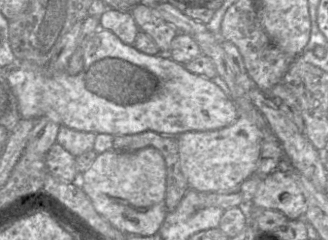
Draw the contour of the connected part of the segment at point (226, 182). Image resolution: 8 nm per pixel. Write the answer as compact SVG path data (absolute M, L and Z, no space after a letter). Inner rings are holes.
M212 33L191 35L199 45L203 55L213 61L217 75L230 90L238 116L229 126L209 131L186 131L176 135L179 147L181 170L191 189L198 192L219 192L236 188L256 172L260 146L265 129L265 118L253 107L249 91L256 87L249 77L238 48L231 42L223 41ZM222 41L223 49L220 47Z

